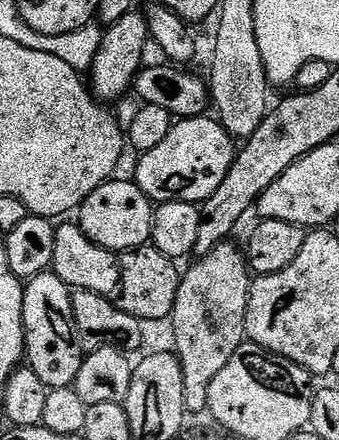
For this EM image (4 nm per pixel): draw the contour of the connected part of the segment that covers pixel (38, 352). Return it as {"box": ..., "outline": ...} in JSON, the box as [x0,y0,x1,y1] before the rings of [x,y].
{"box":[21,270,83,388],"outline":[[[52,270],[41,272],[24,284],[23,301],[21,302],[21,328],[25,331],[24,362],[27,364],[28,370],[33,371],[35,377],[39,377],[39,381],[45,383],[46,388],[72,387],[81,368],[83,352],[75,342],[71,288],[63,281],[59,281],[59,277],[54,275]]]}

